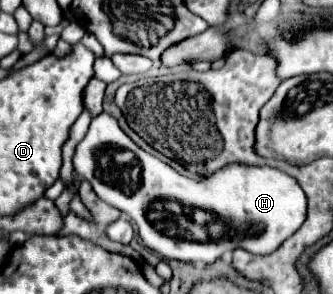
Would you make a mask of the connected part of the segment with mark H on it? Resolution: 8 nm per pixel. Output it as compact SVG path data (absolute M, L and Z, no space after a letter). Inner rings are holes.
M101 112L99 116L95 116L93 118L93 122L91 122L91 126L89 126L89 132L85 134L85 138L77 144L77 150L75 150L75 156L73 156L73 168L77 170L77 174L79 174L79 178L81 180L89 180L91 182L91 186L93 186L93 190L97 192L97 196L99 198L103 198L107 204L111 204L111 206L115 206L115 208L119 208L121 212L127 212L129 214L129 218L135 222L135 226L137 226L137 232L139 232L139 236L141 236L141 240L143 240L143 244L147 246L147 248L151 248L151 250L155 250L157 254L161 254L163 258L169 258L169 260L181 260L181 262L191 262L191 264L203 264L203 266L207 266L207 264L213 264L217 258L221 258L225 252L229 252L229 250L235 250L235 248L243 248L243 250L247 250L247 252L251 252L251 254L271 254L273 250L277 250L291 234L295 234L297 232L297 228L305 222L305 218L307 218L307 198L305 198L305 192L301 190L301 186L297 186L297 180L293 178L293 176L289 176L289 174L285 174L283 170L279 170L279 168L271 168L271 166L249 166L249 164L239 164L239 162L233 162L233 164L229 164L229 166L223 166L223 168L219 168L217 170L217 174L213 172L211 176L205 176L205 178L201 178L201 180L193 180L193 178L187 178L187 176L181 176L179 172L175 172L171 166L167 166L165 162L161 162L159 158L155 158L155 156L151 156L151 154L147 154L145 150L141 150L121 128L119 128L119 124L117 124L117 120L113 118L113 116L109 116L109 114L105 114L105 112ZM169 198L176 198L176 200L183 206L189 206L191 208L200 208L204 211L208 210L217 210L217 214L227 222L227 224L231 224L231 226L257 226L257 234L259 236L253 236L253 238L231 238L231 240L221 240L221 242L189 242L189 240L181 240L181 238L175 238L175 236L171 236L171 230L169 230L169 220L167 220L167 216L165 216L165 206L161 204L163 200L169 200ZM155 202L159 202L161 204L161 208L153 208L153 210L157 210L155 212L155 218L153 218L153 212L151 212L151 206L155 204Z

